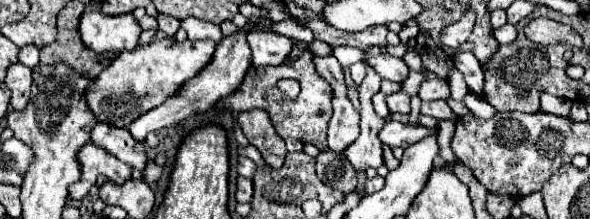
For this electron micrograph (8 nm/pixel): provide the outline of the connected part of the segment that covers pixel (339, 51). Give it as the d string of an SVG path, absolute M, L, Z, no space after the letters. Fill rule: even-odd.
M337 47L333 51L333 55L341 61L341 65L353 65L357 61L363 61L363 53L359 49L353 49L353 47Z

